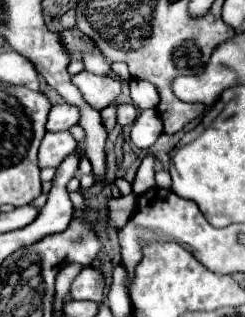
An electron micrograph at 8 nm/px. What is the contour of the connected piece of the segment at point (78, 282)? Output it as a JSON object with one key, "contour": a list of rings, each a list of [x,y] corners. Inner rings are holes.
{"contour":[[[85,267],[83,273],[77,275],[77,279],[71,285],[73,299],[87,299],[87,301],[101,301],[103,299],[105,281],[101,273],[93,267]]]}

